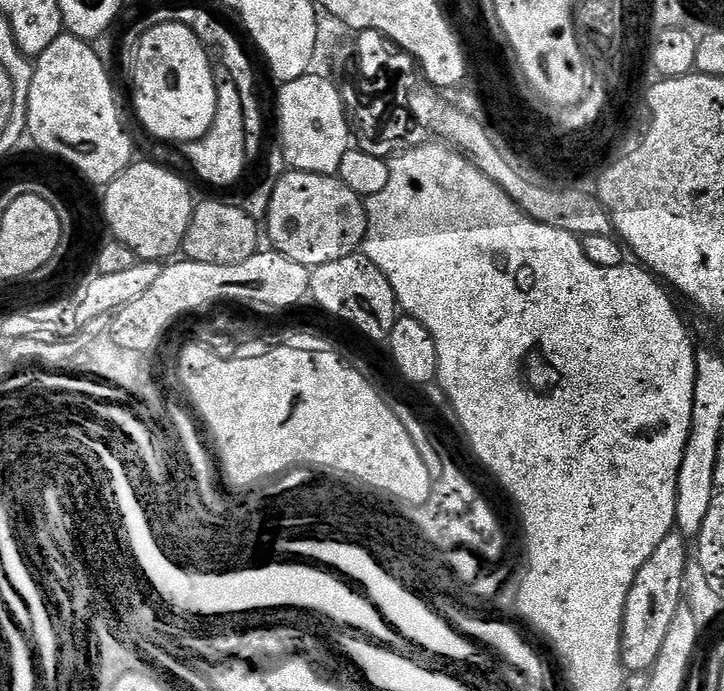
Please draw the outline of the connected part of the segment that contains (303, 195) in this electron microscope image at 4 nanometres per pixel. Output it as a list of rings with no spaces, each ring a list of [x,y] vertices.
[[[285,171],[272,185],[272,197],[266,217],[266,240],[273,249],[294,262],[302,262],[310,270],[326,266],[326,262],[338,262],[338,258],[355,256],[361,251],[364,235],[368,229],[368,215],[364,209],[364,200],[350,190],[336,176],[323,176],[309,172]]]

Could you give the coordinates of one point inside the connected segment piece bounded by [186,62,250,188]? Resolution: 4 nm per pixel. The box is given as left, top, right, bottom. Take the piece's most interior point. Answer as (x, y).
(219, 157)

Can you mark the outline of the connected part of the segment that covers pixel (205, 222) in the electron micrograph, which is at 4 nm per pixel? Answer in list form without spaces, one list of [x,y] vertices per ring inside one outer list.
[[[204,200],[195,205],[190,218],[190,230],[186,230],[183,255],[194,262],[210,262],[210,266],[234,266],[234,262],[246,262],[261,247],[262,228],[250,218],[239,203],[227,204],[224,200]]]

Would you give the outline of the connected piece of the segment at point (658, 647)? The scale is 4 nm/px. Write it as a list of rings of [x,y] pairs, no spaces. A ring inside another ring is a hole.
[[[673,530],[658,550],[646,558],[646,566],[638,570],[634,578],[634,586],[630,586],[630,594],[626,598],[624,625],[620,635],[620,658],[629,673],[647,673],[654,666],[658,654],[662,650],[662,642],[666,642],[666,634],[670,630],[670,622],[680,612],[684,596],[684,575],[690,564],[690,544],[679,531]]]

